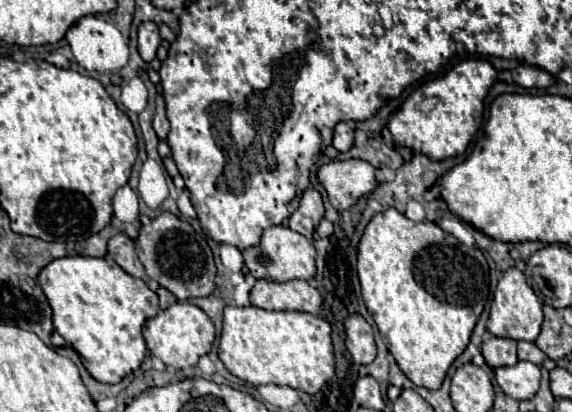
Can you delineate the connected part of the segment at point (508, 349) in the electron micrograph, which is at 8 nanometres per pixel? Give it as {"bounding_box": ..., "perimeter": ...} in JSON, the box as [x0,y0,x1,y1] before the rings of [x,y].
{"bounding_box":[482,336,518,368],"perimeter":[[[490,336],[482,344],[482,356],[486,358],[486,364],[490,368],[500,368],[500,366],[514,366],[518,362],[516,356],[516,342],[512,338],[498,338]]]}

